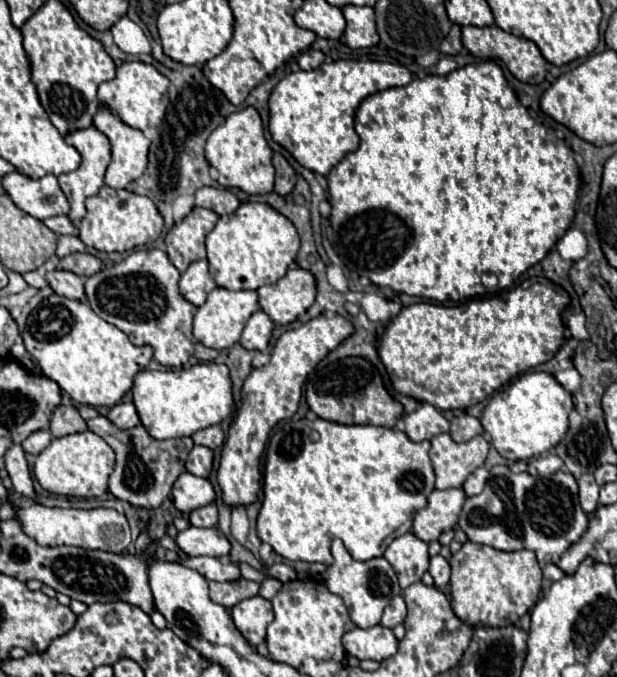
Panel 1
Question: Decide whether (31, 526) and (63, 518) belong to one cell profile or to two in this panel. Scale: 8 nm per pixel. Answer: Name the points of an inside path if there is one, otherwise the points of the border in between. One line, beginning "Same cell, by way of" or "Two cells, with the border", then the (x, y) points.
Same cell, by way of (47, 524)

